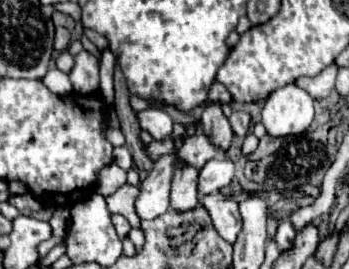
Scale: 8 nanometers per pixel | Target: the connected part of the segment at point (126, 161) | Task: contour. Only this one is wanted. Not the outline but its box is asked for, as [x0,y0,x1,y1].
[113,145,133,171]

